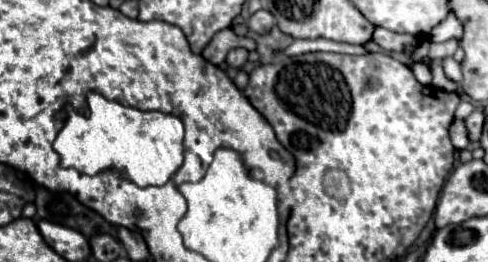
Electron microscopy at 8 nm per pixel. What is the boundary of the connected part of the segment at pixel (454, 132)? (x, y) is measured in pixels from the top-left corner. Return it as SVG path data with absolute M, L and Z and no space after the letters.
M455 120L449 128L449 136L451 136L451 142L457 150L463 150L469 146L469 134L467 134L467 128L465 128L465 122L463 120Z

